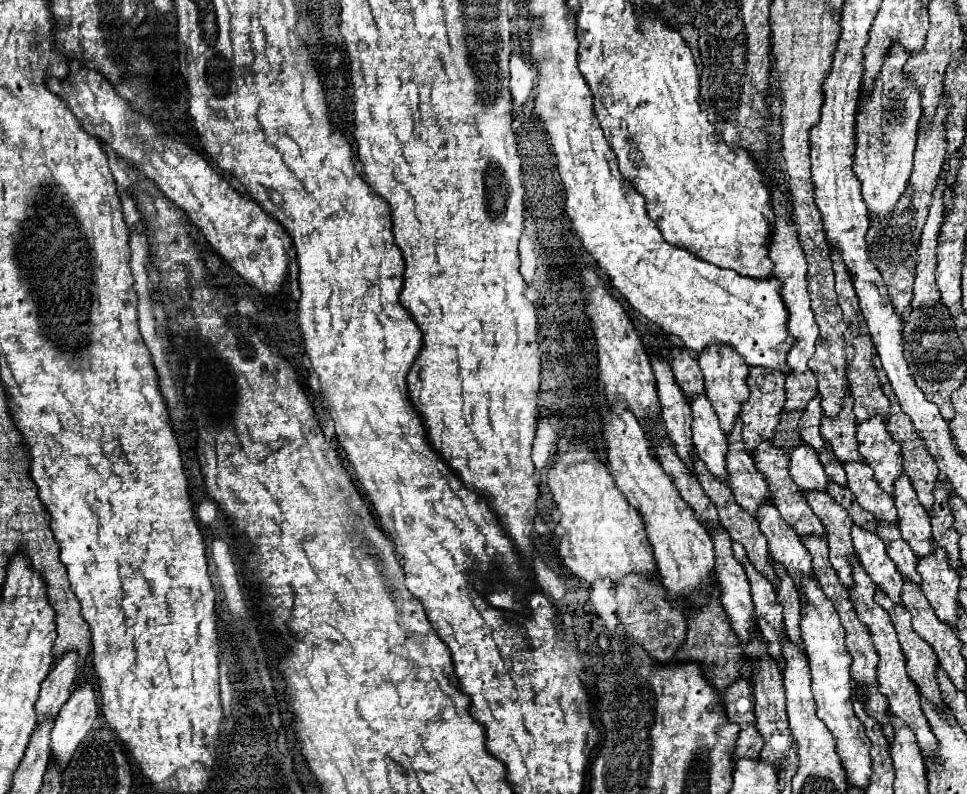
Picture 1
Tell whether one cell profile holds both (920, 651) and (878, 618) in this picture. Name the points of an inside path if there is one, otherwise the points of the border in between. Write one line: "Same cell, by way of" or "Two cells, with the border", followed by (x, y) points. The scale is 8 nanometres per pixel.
Two cells, with the border (877, 588), (874, 601), (881, 605), (890, 616), (890, 621), (896, 630), (900, 647), (904, 652), (906, 671), (920, 693)

